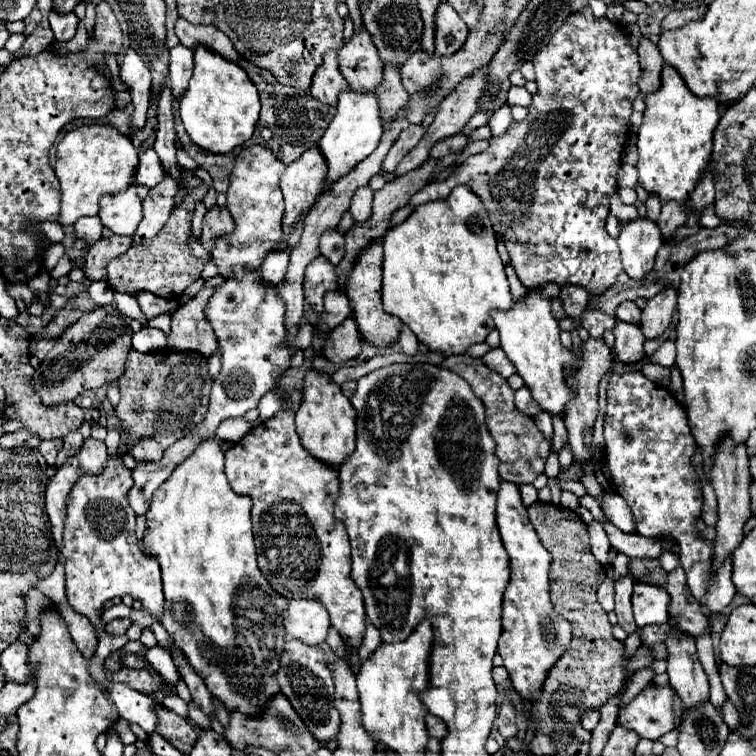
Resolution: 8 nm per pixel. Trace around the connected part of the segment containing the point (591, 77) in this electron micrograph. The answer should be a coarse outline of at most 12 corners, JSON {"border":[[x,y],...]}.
{"border":[[590,5],[534,55],[528,117],[418,207],[470,185],[524,287],[600,295],[640,93]]}

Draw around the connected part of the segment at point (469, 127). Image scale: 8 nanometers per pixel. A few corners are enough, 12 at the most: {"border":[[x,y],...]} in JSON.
{"border":[[478,111],[461,133],[468,137],[474,129],[486,125],[492,111]]}

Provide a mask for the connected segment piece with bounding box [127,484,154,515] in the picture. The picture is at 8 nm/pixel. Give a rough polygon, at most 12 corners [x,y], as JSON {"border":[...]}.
{"border":[[133,487],[127,494],[130,507],[136,515],[146,512],[148,499],[142,491]]}

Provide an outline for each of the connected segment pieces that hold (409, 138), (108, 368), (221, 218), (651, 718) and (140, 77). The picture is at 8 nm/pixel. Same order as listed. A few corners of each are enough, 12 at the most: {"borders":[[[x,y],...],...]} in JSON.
{"borders":[[[410,125],[388,151],[382,169],[392,173],[402,157],[420,143],[424,125]],[[98,307],[40,361],[46,407],[116,381],[130,317]],[[214,205],[202,221],[202,247],[232,231],[232,215]],[[648,685],[620,709],[624,725],[650,741],[676,727],[672,687]],[[134,49],[120,65],[130,87],[130,129],[142,129],[150,103],[150,69]]]}

